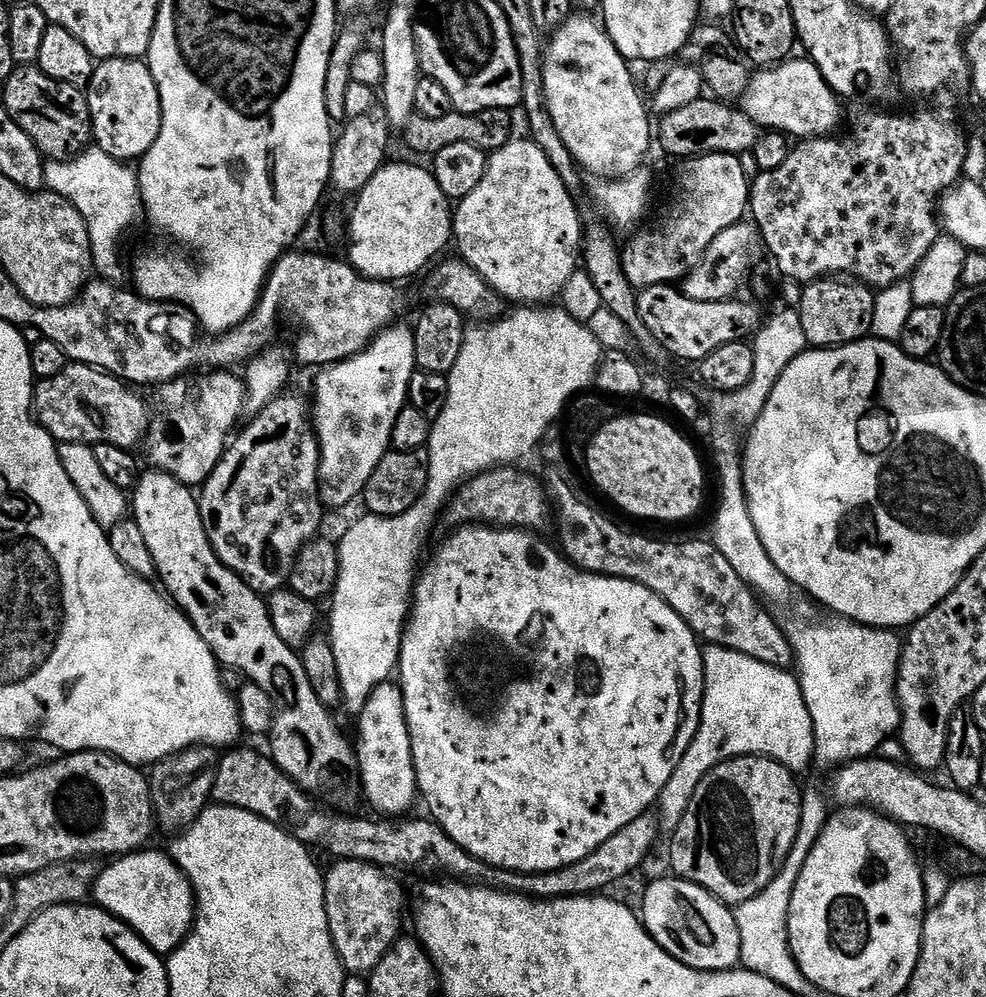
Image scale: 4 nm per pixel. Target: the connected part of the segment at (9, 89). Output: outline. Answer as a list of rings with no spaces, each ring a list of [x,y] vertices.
[[[38,66],[13,67],[2,89],[2,106],[48,160],[71,160],[93,143],[92,115],[87,95],[77,85],[58,82]]]

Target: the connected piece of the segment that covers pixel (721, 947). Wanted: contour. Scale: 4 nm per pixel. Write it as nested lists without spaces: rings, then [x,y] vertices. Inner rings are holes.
[[[679,878],[656,880],[644,892],[642,923],[678,962],[699,972],[726,972],[740,964],[736,913],[702,886]]]

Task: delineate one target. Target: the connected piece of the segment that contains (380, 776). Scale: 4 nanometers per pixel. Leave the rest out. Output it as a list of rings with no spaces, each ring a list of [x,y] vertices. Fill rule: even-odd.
[[[395,683],[379,684],[370,694],[366,706],[358,713],[357,736],[354,736],[354,751],[358,765],[358,776],[364,779],[364,788],[380,803],[381,813],[396,818],[400,812],[400,791],[404,788],[404,771],[412,766],[412,743],[408,737],[408,724],[404,721],[403,693]]]

